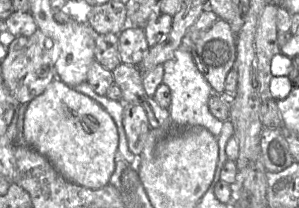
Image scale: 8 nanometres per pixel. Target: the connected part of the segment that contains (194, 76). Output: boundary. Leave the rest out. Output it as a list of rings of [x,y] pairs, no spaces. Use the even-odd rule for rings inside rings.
[[[179,47],[174,51],[172,57],[163,63],[163,66],[163,83],[171,91],[169,113],[172,123],[203,126],[215,137],[218,137],[221,134],[224,122],[213,116],[209,110],[208,101],[214,91],[195,65],[191,51]]]

